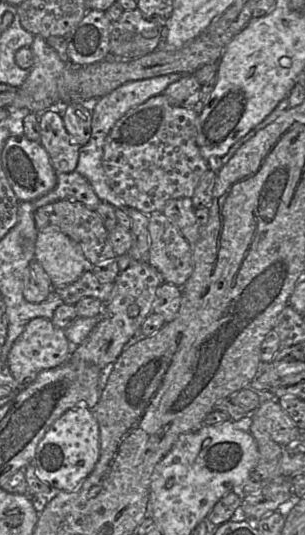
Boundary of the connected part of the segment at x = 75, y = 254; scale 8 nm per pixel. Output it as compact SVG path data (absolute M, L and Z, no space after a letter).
M52 226L38 231L34 259L47 273L53 289L72 284L90 269L80 247Z

